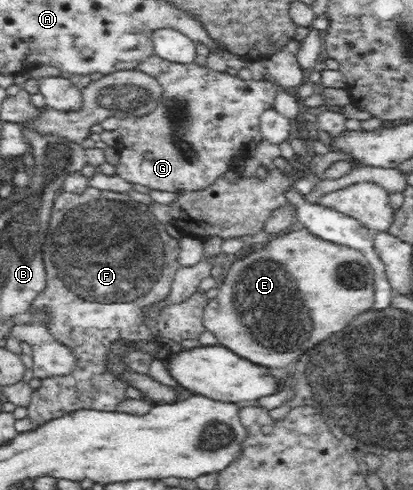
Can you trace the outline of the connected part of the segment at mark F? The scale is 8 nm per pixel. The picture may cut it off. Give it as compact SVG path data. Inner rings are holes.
M87 187L84 192L80 194L67 193L64 190L59 196L55 196L53 202L53 210L51 211L51 222L48 226L46 246L43 248L43 257L46 269L46 290L42 291L42 294L38 294L36 300L30 306L30 309L23 313L24 318L27 322L30 322L31 314L37 310L50 311L50 326L51 333L53 334L54 340L57 344L65 346L76 359L76 366L74 370L68 375L60 375L59 377L53 377L51 380L42 380L42 385L37 390L33 390L31 401L29 402L27 410L29 411L28 416L26 416L24 421L16 420L16 429L20 433L30 433L37 430L40 426L48 424L48 422L53 422L56 418L61 418L68 413L74 412L75 410L82 409L94 409L99 411L116 411L117 406L126 399L125 391L128 385L120 383L118 380L114 379L114 376L110 375L106 371L106 354L110 350L109 346L116 339L124 339L128 341L145 341L154 339L151 332L143 325L141 321L143 316L143 310L152 302L156 302L160 298L164 298L170 291L170 287L173 283L173 278L176 278L176 274L180 272L182 267L180 264L180 250L182 250L182 245L180 245L180 240L172 240L167 238L162 232L161 227L159 227L158 222L154 219L152 214L148 210L148 205L134 201L128 195L128 193L116 193L112 191L104 191L94 187Z

